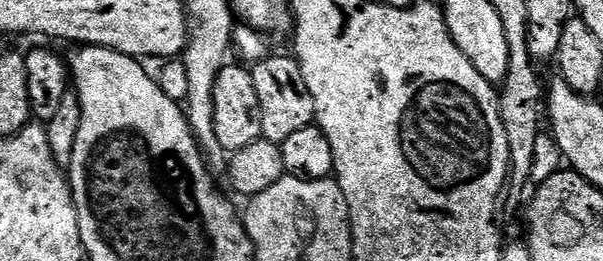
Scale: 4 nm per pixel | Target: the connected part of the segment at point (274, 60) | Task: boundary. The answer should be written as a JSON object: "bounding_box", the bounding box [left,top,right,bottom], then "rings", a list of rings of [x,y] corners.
{"bounding_box":[213,53,315,152],"rings":[[[272,53],[270,56],[263,58],[260,62],[254,63],[248,69],[246,65],[228,64],[224,66],[223,70],[217,76],[217,82],[213,84],[213,128],[217,128],[217,140],[221,140],[221,148],[225,152],[234,152],[245,148],[249,144],[260,141],[264,138],[269,142],[282,143],[285,140],[289,140],[289,136],[293,136],[293,132],[298,132],[299,129],[312,125],[315,122],[315,105],[313,104],[313,96],[309,96],[309,88],[305,84],[305,76],[301,76],[301,68],[299,67],[299,59],[294,56],[288,56],[286,58],[283,54]]]}

